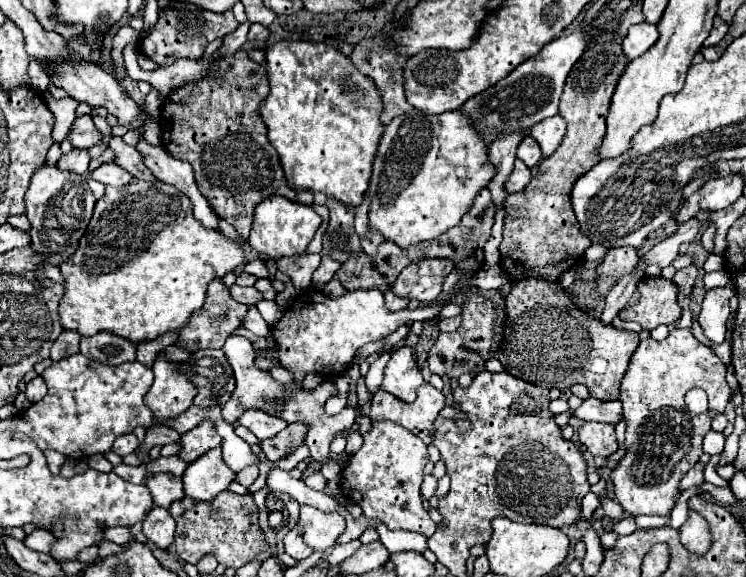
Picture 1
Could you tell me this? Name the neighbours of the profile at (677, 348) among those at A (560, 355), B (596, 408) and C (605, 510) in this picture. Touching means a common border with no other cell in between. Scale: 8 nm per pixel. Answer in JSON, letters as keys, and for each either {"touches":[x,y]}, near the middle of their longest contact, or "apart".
{"A":{"touches":[627,368]},"B":{"touches":[622,406]},"C":{"touches":[621,506]}}

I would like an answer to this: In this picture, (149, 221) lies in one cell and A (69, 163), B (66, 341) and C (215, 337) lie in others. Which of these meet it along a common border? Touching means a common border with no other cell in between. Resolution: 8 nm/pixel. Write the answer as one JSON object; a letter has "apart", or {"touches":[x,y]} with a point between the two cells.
{"A":"apart","B":{"touches":[73,330]},"C":{"touches":[204,303]}}

